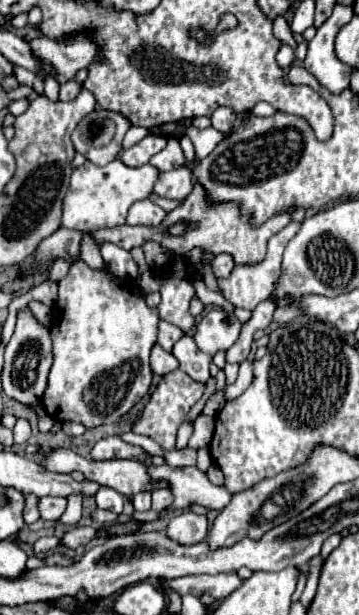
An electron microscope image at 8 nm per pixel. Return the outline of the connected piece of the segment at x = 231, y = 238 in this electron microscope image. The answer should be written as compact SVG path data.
M197 182L193 192L173 210L167 214L167 218L157 226L157 228L149 228L149 226L119 226L119 228L109 228L109 230L99 230L93 232L93 238L97 244L101 244L101 240L109 240L125 250L131 250L133 246L143 246L145 240L155 240L165 248L171 248L175 254L185 254L191 248L203 248L211 254L231 254L235 264L259 264L263 262L265 254L267 254L267 242L273 234L281 232L289 222L291 222L291 214L295 212L295 208L289 208L281 214L271 216L267 222L263 222L261 226L253 226L251 218L253 216L245 216L241 212L241 204L239 202L209 202L207 200L207 192L205 188Z

